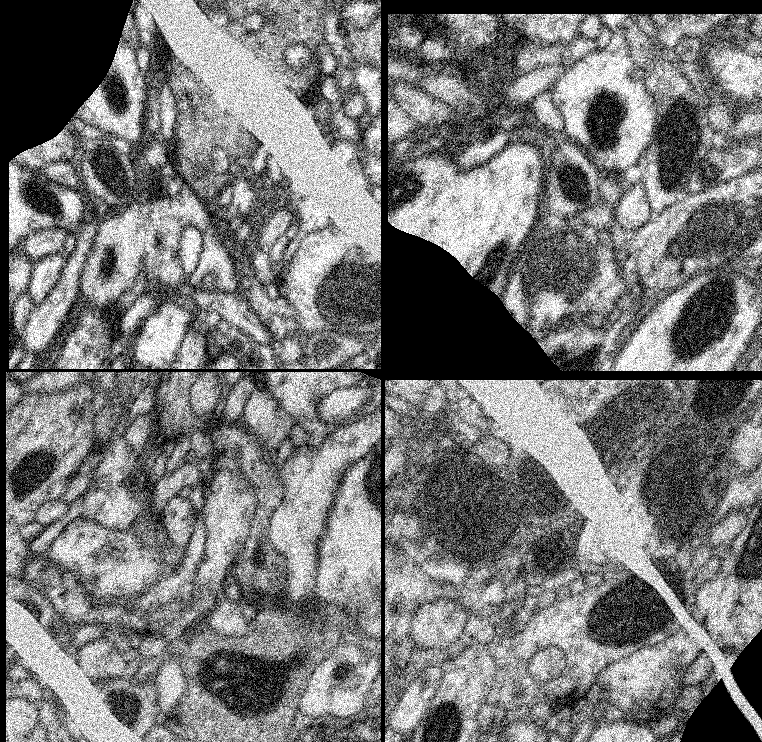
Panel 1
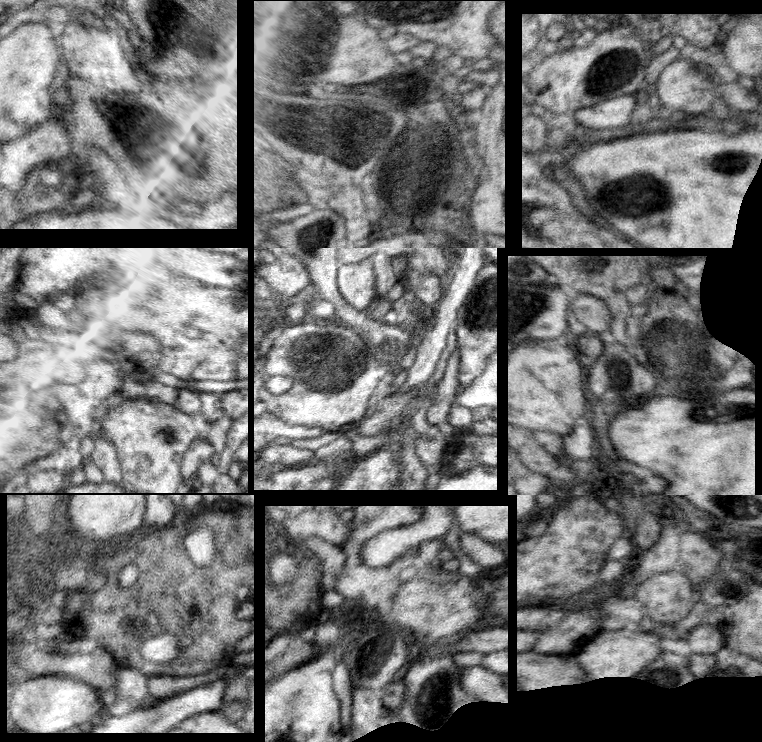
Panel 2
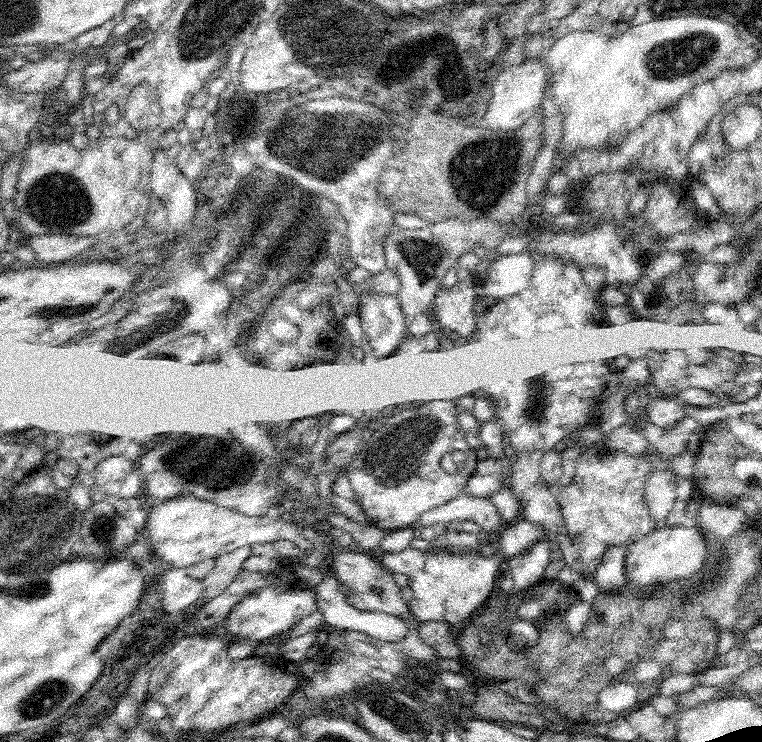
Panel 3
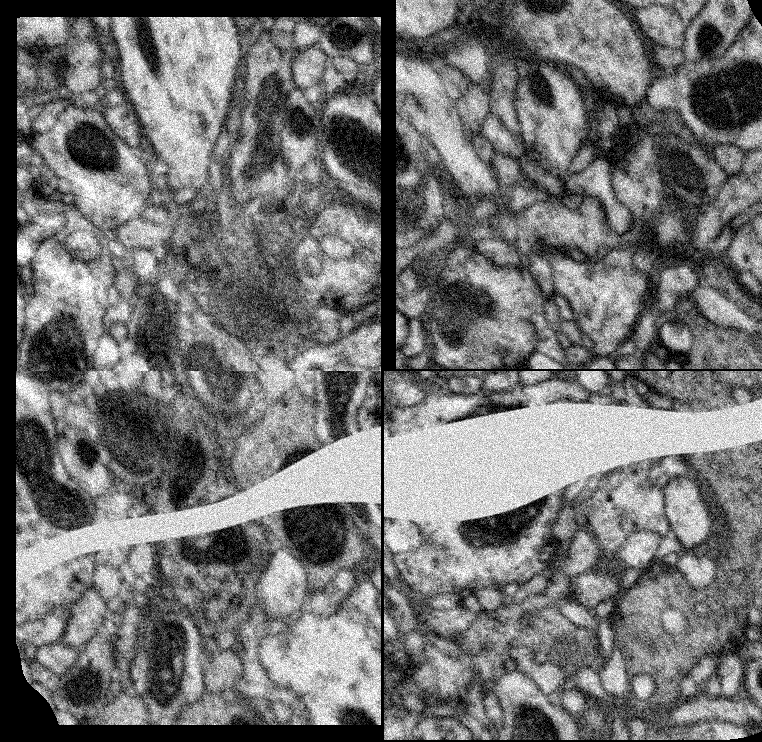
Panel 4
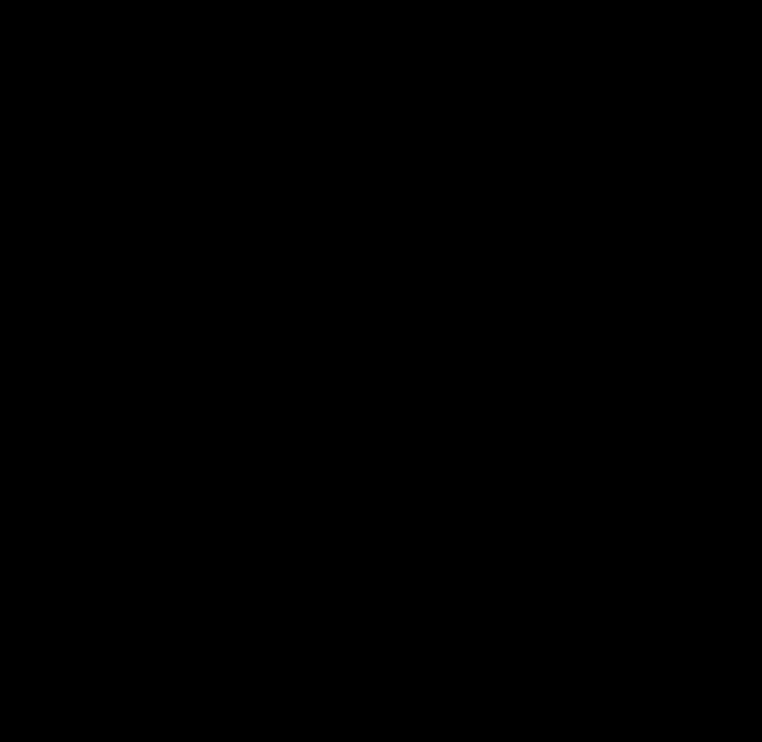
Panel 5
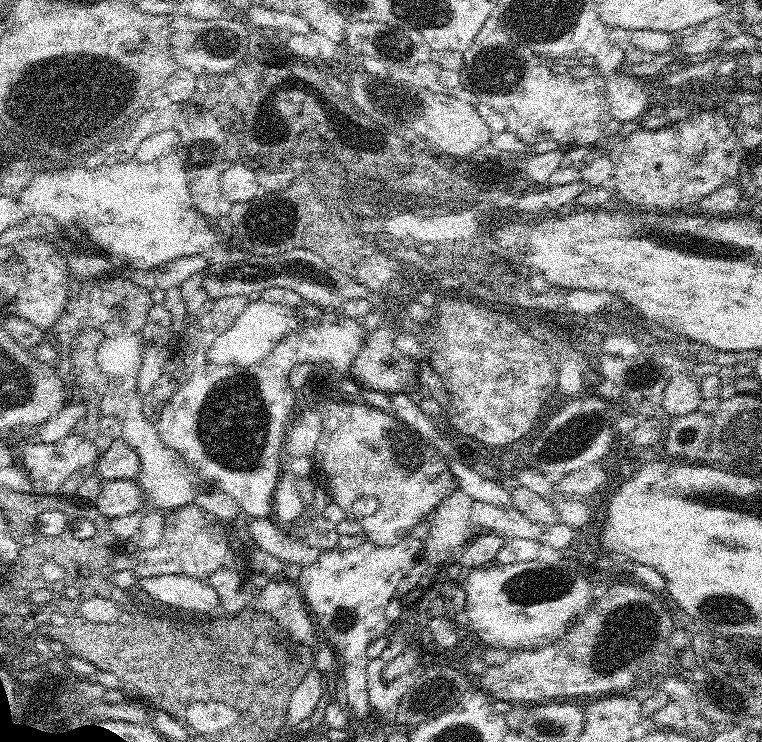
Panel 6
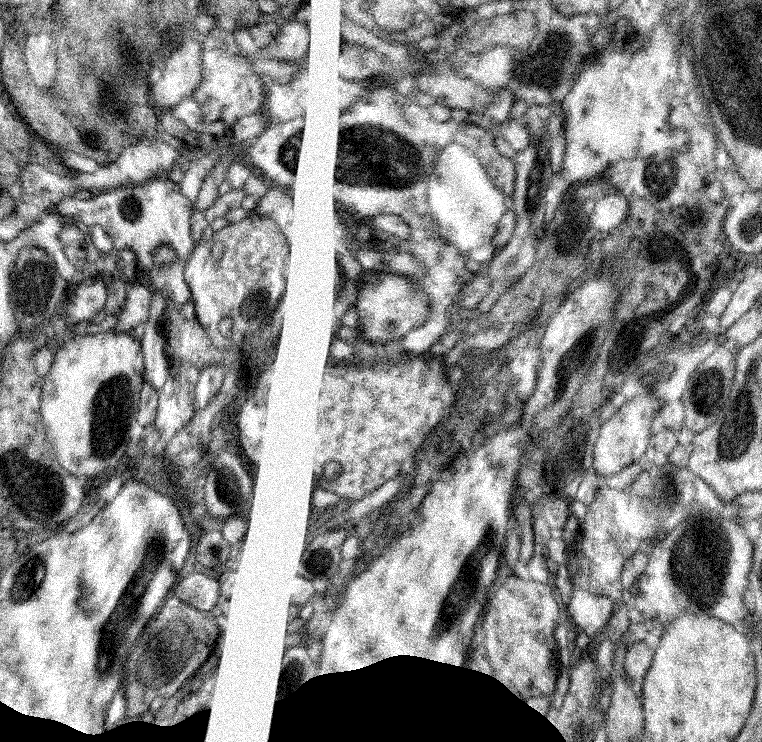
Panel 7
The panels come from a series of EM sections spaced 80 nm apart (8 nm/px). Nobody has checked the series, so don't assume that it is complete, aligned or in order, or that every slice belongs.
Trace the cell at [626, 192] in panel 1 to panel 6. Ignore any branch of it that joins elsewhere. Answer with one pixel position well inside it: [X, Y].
[681, 397]

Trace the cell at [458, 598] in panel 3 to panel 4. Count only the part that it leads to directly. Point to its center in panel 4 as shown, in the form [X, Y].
[607, 296]

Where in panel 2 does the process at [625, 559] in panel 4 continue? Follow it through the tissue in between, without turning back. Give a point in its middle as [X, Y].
[105, 458]

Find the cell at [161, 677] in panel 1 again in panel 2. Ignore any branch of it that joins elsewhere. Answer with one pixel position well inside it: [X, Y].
[49, 266]

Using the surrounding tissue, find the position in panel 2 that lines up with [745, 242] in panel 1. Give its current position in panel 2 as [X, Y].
[568, 205]

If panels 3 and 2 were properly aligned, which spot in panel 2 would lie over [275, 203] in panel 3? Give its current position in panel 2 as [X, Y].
[410, 164]

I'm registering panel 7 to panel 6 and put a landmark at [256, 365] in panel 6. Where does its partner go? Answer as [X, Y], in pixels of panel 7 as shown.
[425, 194]

